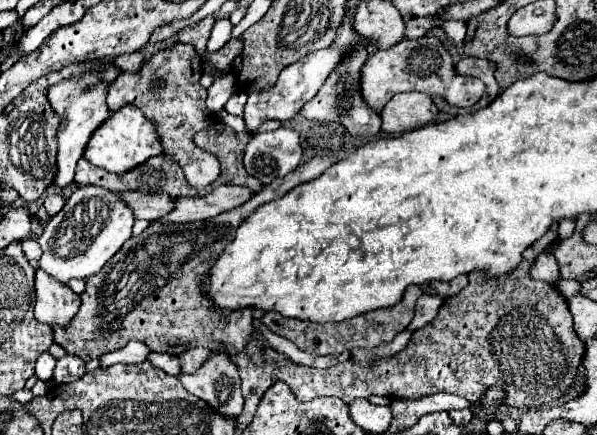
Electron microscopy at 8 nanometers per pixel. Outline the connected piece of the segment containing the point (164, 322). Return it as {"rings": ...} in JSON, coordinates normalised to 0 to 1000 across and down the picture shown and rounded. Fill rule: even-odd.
{"rings":[[[523,363],[513,377],[503,377],[489,400],[462,409],[442,428],[405,474],[365,492],[362,501],[315,515],[251,515],[231,543],[251,552],[231,556],[231,547],[218,547],[188,589],[181,611],[168,621],[168,630],[144,639],[144,667],[134,680],[137,703],[114,754],[90,754],[90,786],[137,828],[154,828],[198,805],[218,782],[241,786],[255,809],[275,809],[285,818],[298,818],[328,795],[362,800],[369,786],[379,791],[379,805],[389,818],[399,814],[409,805],[409,791],[422,786],[422,713],[362,722],[335,657],[348,648],[355,602],[362,602],[375,579],[375,566],[389,556],[392,533],[409,501],[415,501],[432,474],[476,451],[492,428],[533,409],[559,372],[559,363]],[[295,726],[298,736],[285,736]]]}

